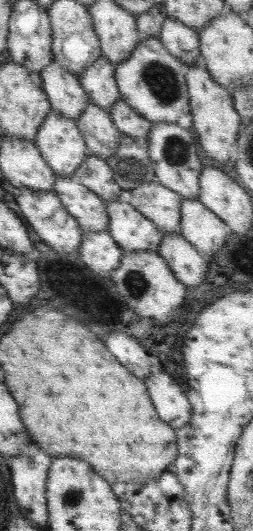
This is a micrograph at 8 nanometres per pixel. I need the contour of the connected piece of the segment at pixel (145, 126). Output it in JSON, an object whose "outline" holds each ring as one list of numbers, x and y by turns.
{"outline":[[119,98,109,111,112,122,121,134,136,138,141,144,148,144,152,123,140,116,129,104]]}

